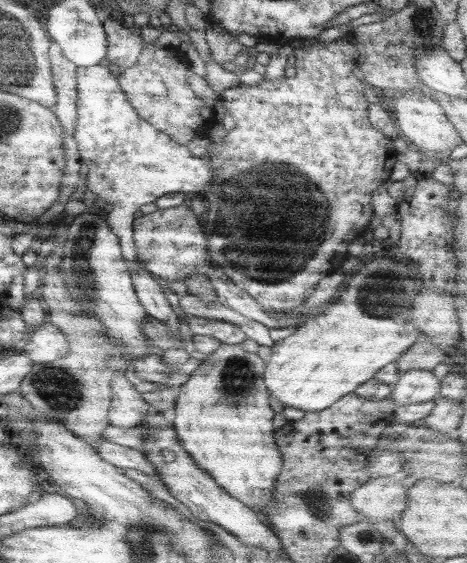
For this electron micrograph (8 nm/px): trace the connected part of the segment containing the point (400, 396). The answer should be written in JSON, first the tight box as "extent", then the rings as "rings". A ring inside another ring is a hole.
{"extent":[389,369,440,405],"rings":[[[411,369],[399,375],[398,381],[392,385],[389,398],[398,405],[424,403],[439,396],[440,382],[427,369]]]}

